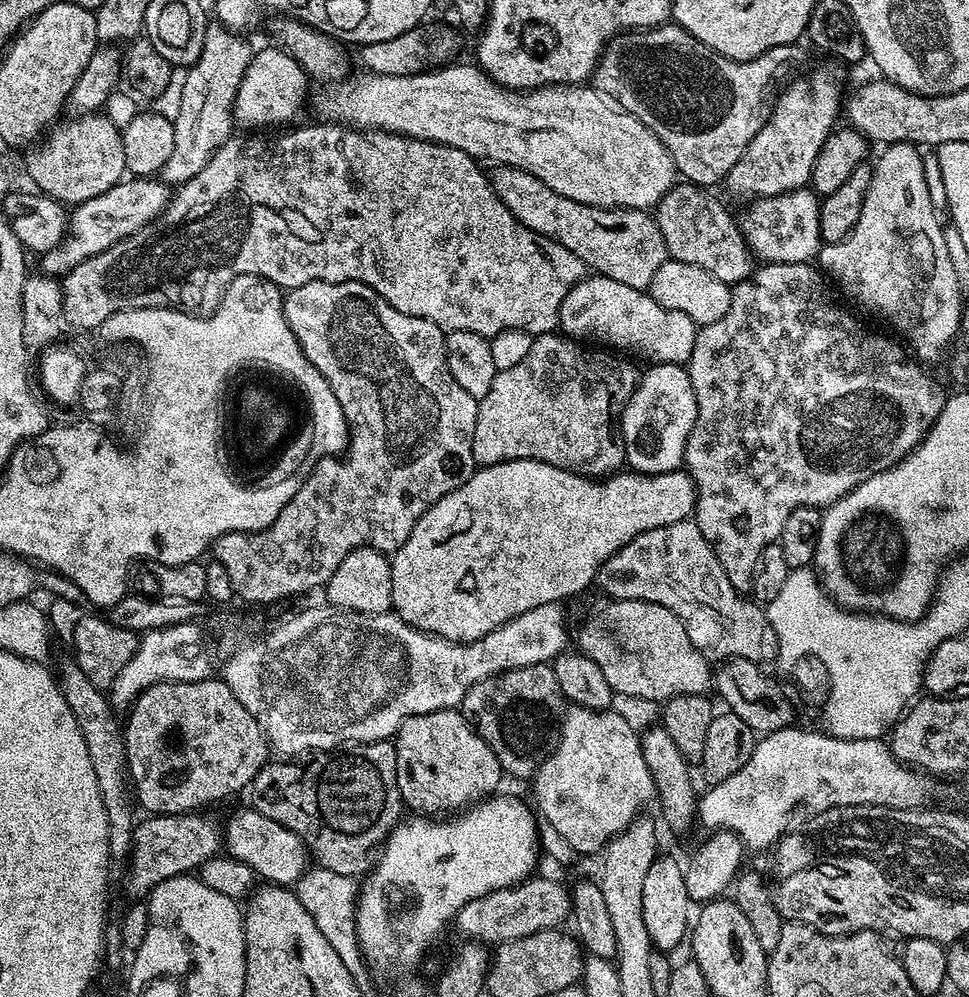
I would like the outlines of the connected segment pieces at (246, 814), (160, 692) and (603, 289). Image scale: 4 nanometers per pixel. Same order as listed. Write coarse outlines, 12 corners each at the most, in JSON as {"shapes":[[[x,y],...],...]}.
{"shapes":[[[251,806],[223,825],[227,855],[261,881],[295,885],[310,853]],[[223,678],[165,680],[127,709],[135,803],[179,816],[270,760]],[[595,274],[559,329],[651,363],[687,363],[698,326],[643,289]]]}

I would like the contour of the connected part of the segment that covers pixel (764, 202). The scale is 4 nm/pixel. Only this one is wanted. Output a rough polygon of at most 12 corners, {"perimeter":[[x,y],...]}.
{"perimeter":[[821,197],[756,198],[738,225],[753,257],[817,259]]}

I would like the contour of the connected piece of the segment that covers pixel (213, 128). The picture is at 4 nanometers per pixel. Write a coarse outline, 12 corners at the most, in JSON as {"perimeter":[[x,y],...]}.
{"perimeter":[[205,27],[185,71],[165,185],[196,177],[234,128],[253,48]]}

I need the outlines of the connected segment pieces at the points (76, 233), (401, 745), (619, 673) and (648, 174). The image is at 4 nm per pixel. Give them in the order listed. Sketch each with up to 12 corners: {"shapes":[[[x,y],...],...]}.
{"shapes":[[[128,178],[75,205],[43,253],[62,278],[160,215],[165,185]],[[463,711],[408,716],[396,785],[413,813],[499,789],[498,758]],[[599,597],[577,649],[613,693],[711,691],[676,612]],[[475,63],[335,85],[332,116],[655,209],[678,173],[595,86]]]}

